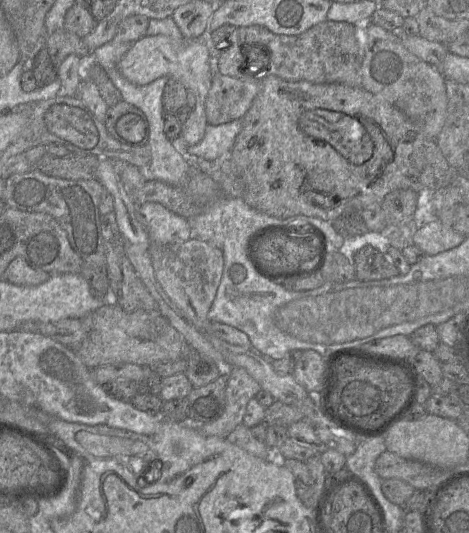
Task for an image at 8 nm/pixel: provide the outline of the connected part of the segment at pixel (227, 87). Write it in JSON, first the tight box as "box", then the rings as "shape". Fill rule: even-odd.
{"box":[205,72,259,125],"shape":[[[214,72],[205,101],[208,124],[221,125],[243,119],[258,95],[259,83]]]}

